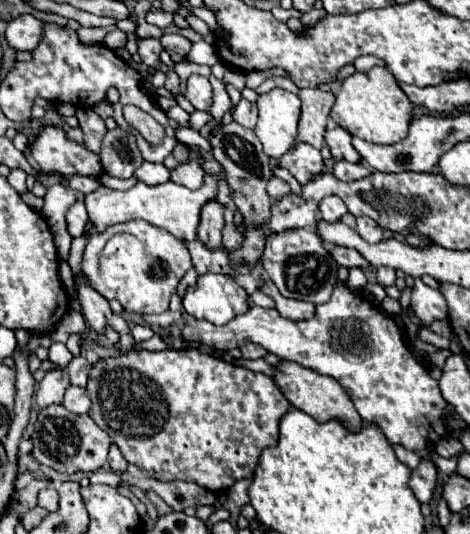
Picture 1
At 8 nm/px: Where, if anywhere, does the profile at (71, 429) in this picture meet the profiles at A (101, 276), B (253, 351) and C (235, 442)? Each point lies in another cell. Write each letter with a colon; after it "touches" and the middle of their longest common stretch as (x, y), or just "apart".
A: apart
B: apart
C: touches (100, 427)

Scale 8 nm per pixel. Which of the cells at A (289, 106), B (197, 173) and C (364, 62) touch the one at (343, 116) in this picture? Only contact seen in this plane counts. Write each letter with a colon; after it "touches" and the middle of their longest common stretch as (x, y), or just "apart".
A: apart
B: apart
C: touches (370, 68)

